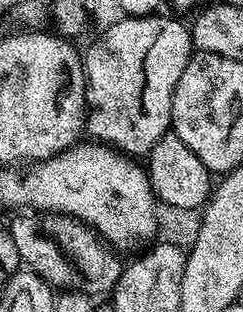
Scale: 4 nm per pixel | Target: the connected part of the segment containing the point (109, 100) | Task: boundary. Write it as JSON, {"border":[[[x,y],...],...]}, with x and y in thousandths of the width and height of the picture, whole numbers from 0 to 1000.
{"border":[[[613,51],[605,58],[531,58],[498,54],[498,71],[477,71],[465,83],[444,83],[428,96],[416,122],[395,122],[362,147],[362,163],[342,163],[346,192],[346,269],[354,279],[354,417],[379,426],[374,436],[399,458],[424,462],[461,481],[490,487],[514,500],[601,500],[626,484],[634,468],[650,462],[650,449],[667,449],[675,429],[695,426],[708,397],[708,324],[716,321],[716,282],[733,269],[733,244],[749,244],[749,218],[765,218],[765,205],[786,192],[798,170],[790,144],[790,112],[778,87],[757,83],[724,58],[658,58],[663,51]]]}

